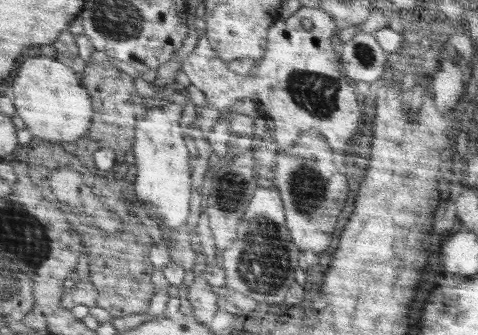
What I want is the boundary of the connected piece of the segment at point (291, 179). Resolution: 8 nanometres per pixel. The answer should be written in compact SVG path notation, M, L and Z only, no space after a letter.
M311 129L300 135L300 139L285 150L279 149L274 158L274 187L281 188L285 196L285 216L289 216L289 228L293 228L293 240L301 244L301 251L313 250L321 254L329 248L331 234L337 218L343 210L343 198L347 198L347 178L335 168L329 144L321 134Z

